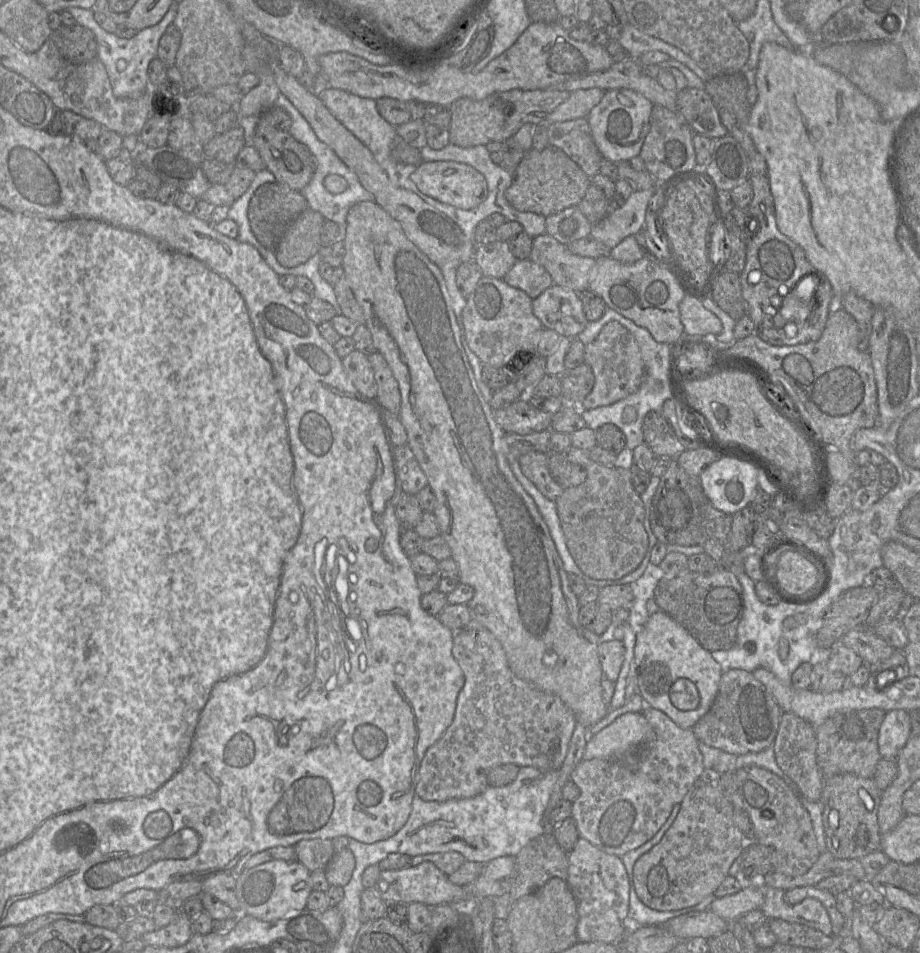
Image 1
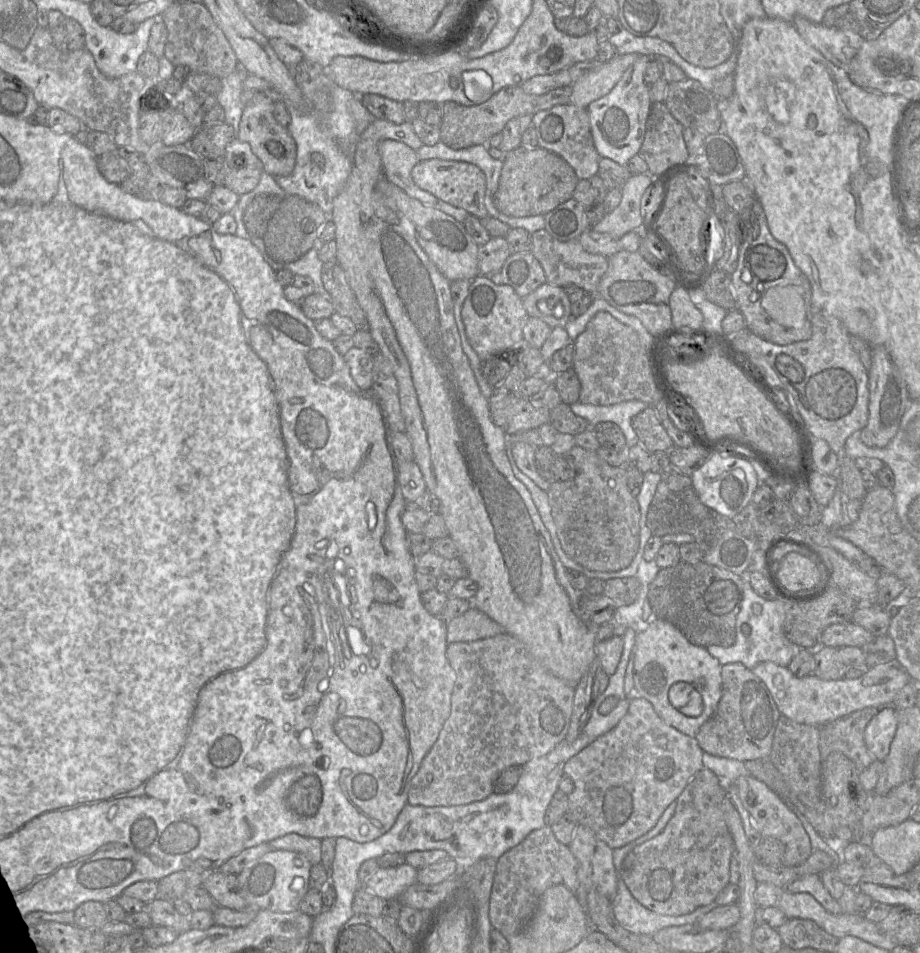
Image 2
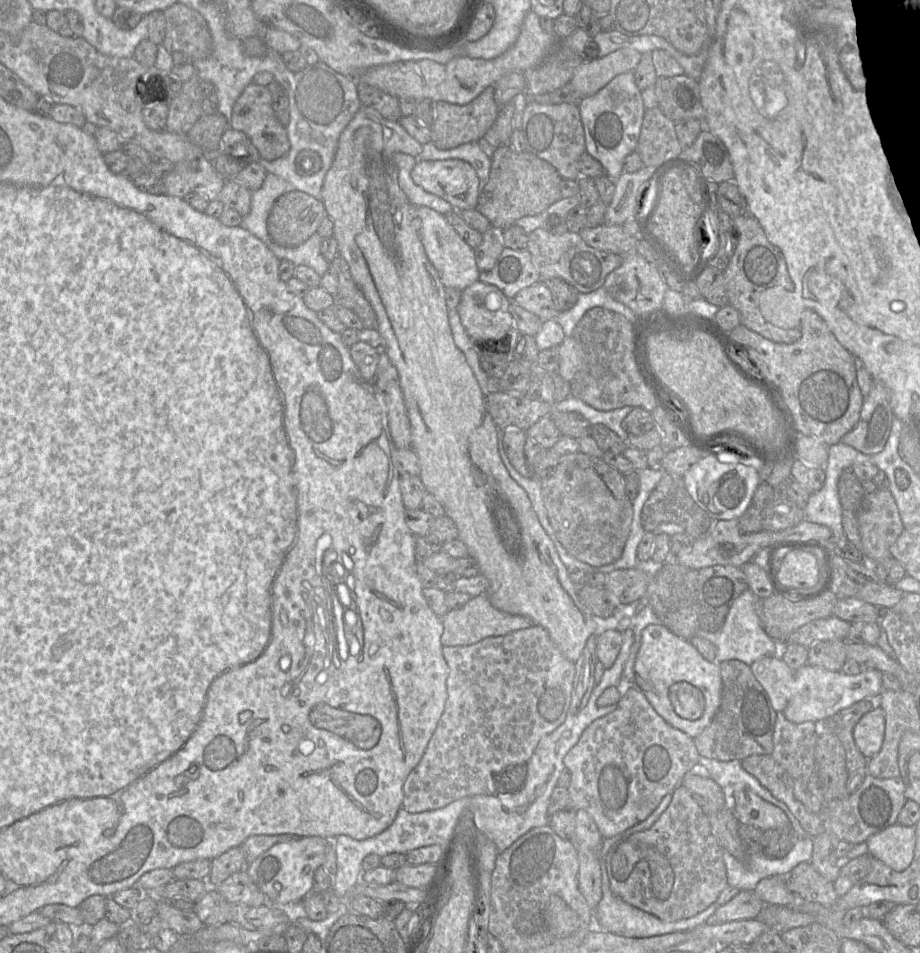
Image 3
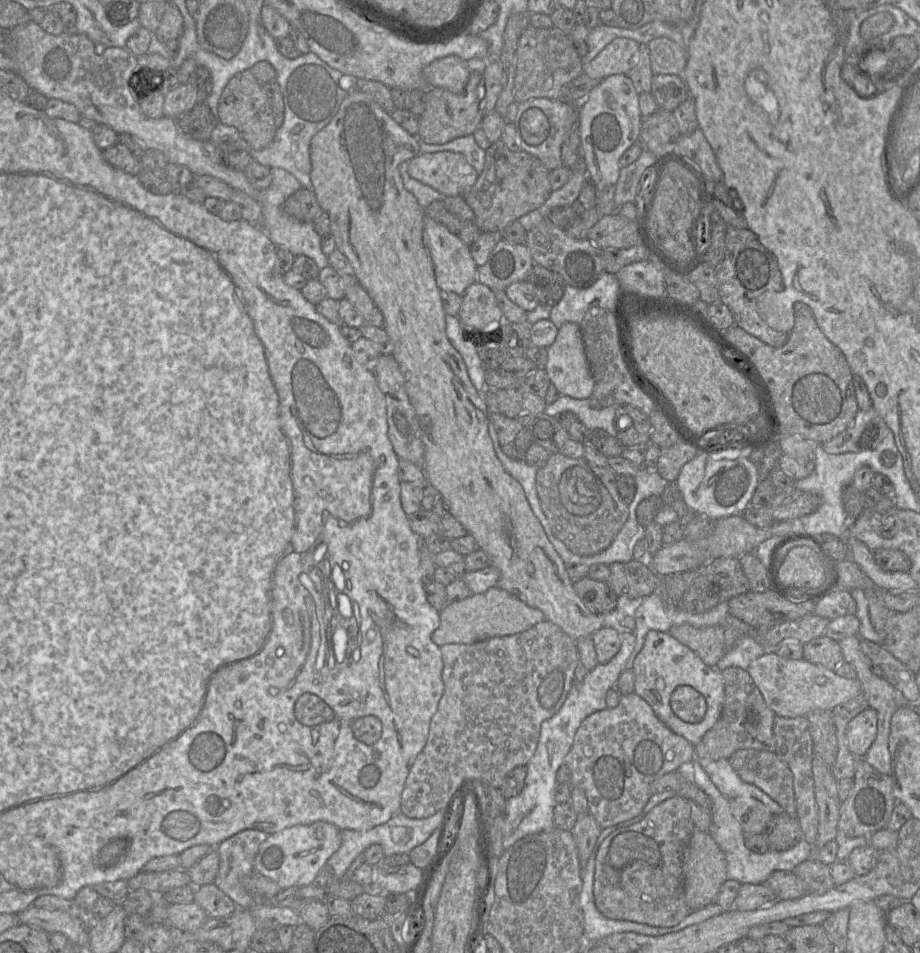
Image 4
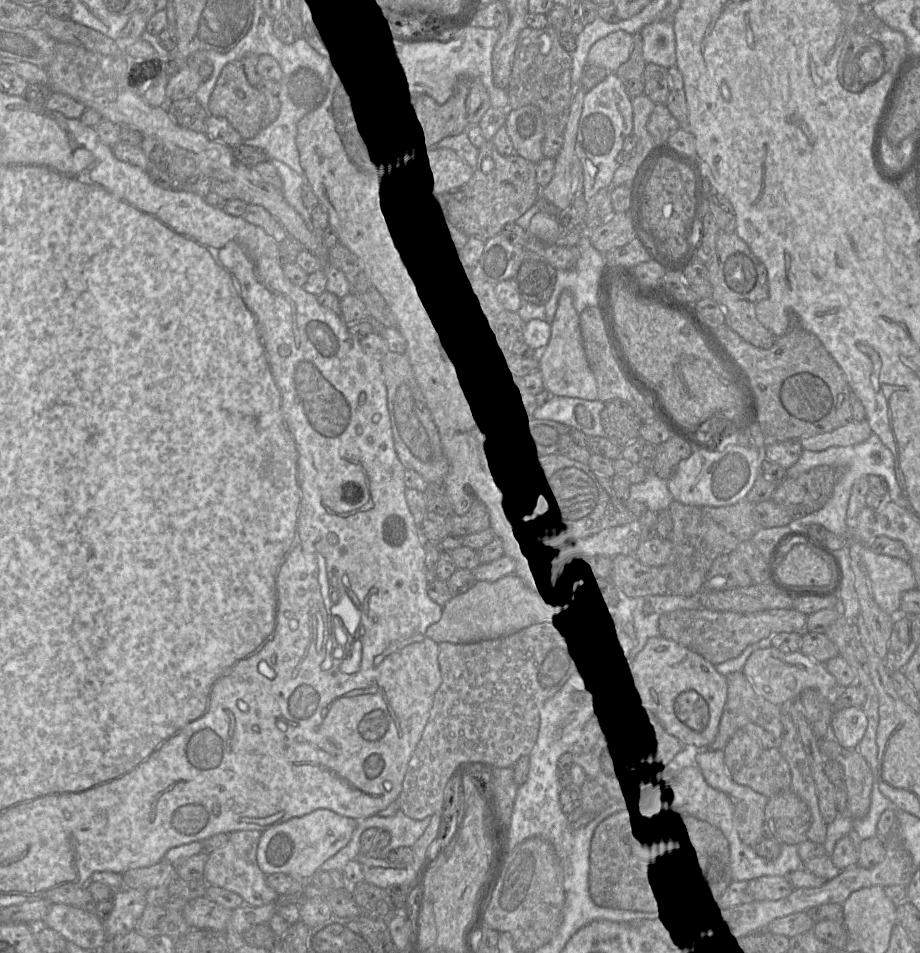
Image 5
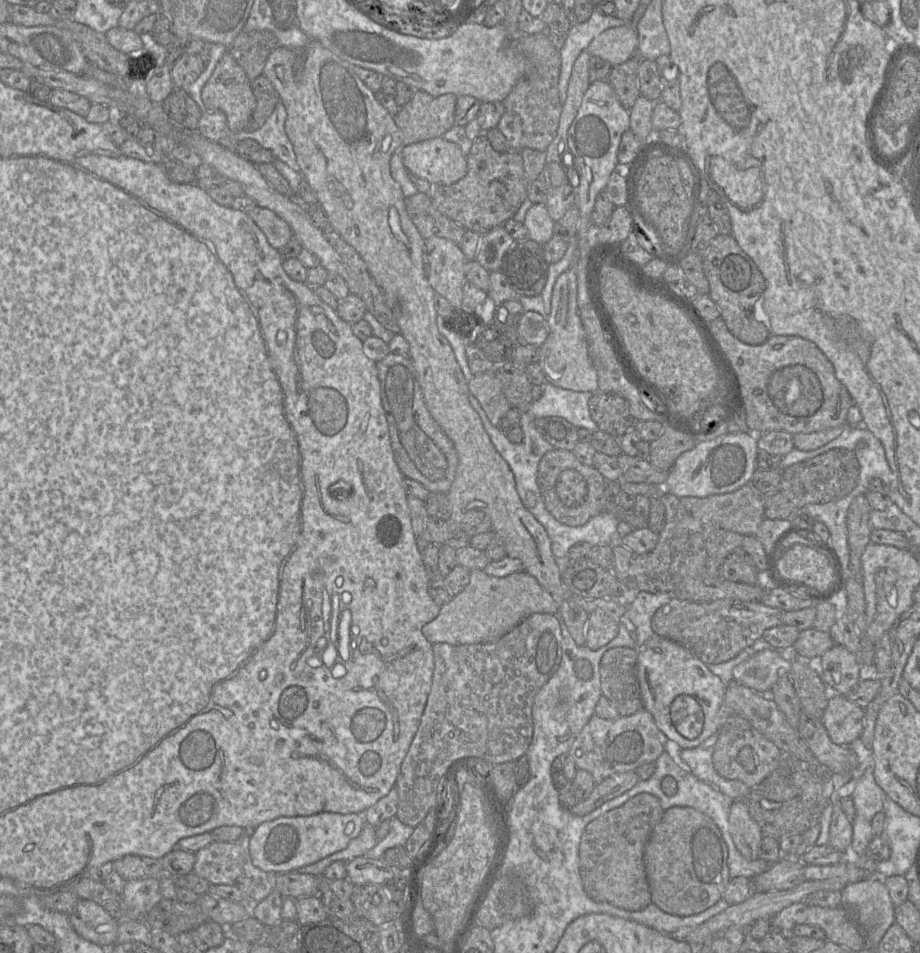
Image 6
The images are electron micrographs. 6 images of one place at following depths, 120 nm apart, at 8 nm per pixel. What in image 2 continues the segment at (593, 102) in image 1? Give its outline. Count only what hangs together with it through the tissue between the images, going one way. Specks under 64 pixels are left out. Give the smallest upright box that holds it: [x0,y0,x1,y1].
[569,53,640,109]

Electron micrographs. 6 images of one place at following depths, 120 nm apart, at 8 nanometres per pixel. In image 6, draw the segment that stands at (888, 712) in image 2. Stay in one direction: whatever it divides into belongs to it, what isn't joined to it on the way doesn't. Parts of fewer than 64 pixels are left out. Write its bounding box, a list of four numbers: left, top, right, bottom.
[821,693,865,747]

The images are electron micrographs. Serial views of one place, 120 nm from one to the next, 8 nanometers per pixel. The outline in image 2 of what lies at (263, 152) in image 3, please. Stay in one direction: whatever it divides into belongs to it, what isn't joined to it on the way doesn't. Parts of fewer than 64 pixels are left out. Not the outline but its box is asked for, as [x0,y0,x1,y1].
[237,91,297,177]

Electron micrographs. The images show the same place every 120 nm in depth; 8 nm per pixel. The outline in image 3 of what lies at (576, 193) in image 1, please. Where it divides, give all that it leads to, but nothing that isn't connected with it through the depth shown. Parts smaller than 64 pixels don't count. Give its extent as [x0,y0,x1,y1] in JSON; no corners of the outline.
[476,144,562,230]

